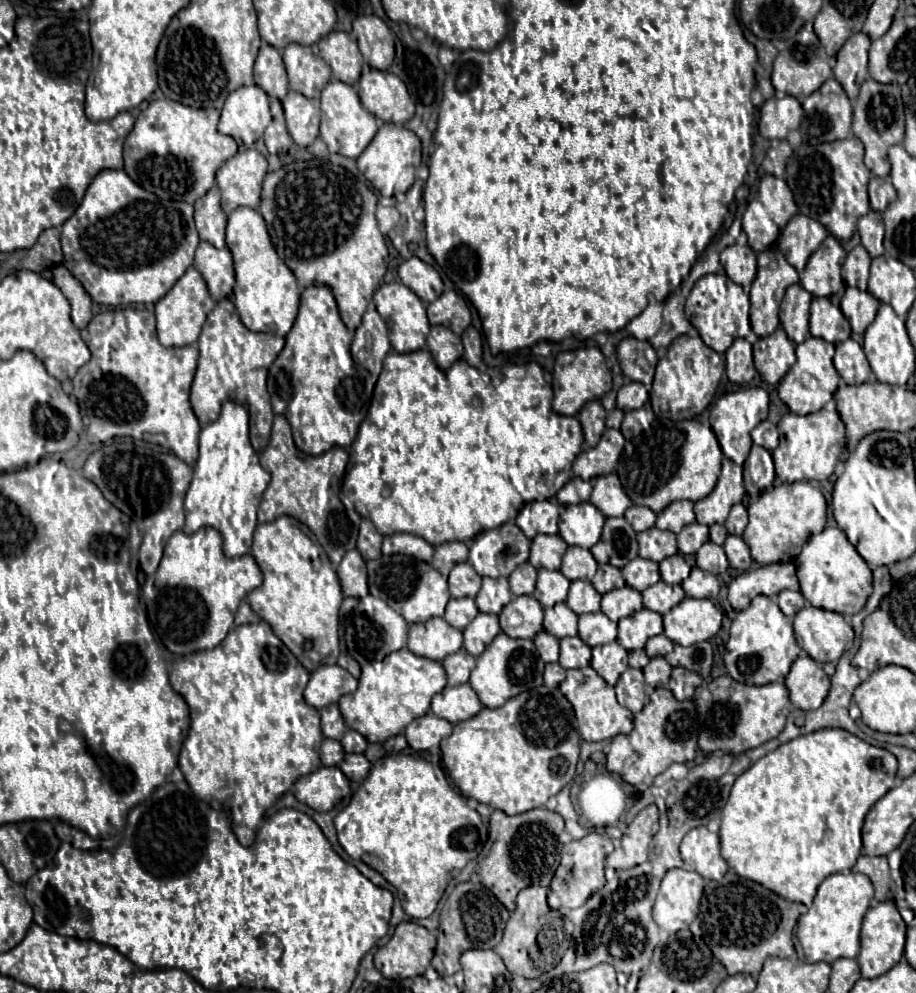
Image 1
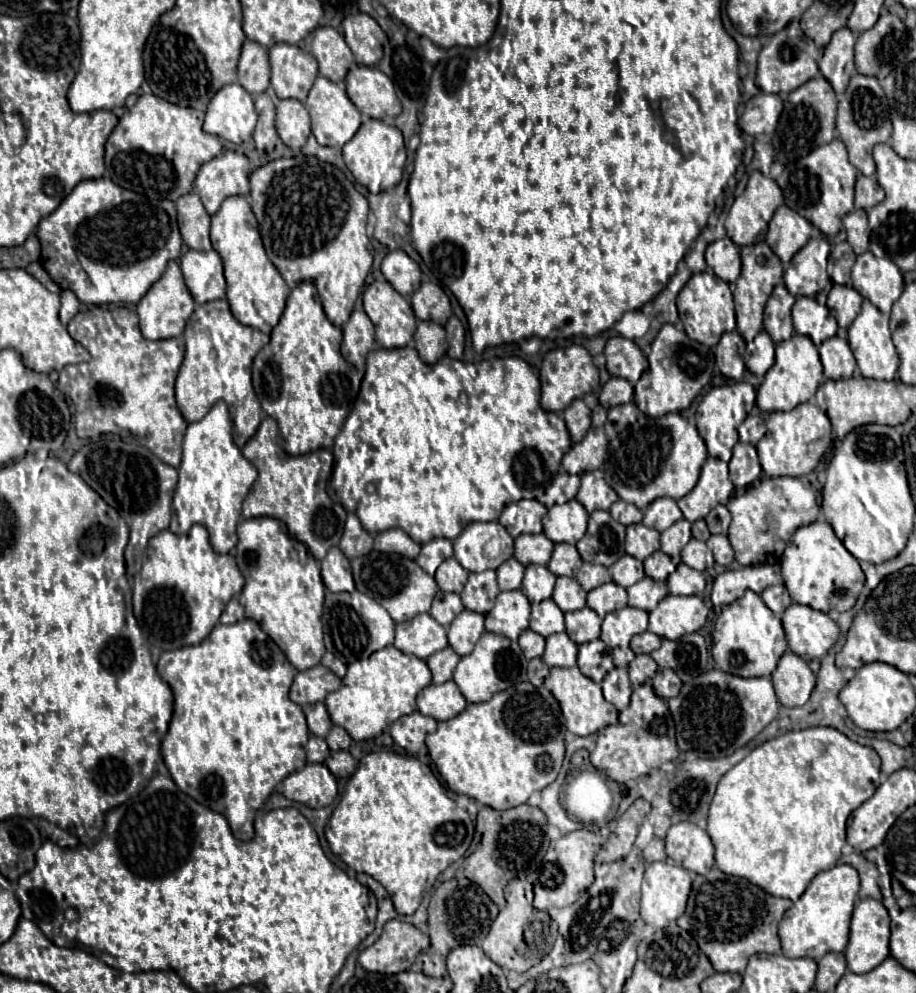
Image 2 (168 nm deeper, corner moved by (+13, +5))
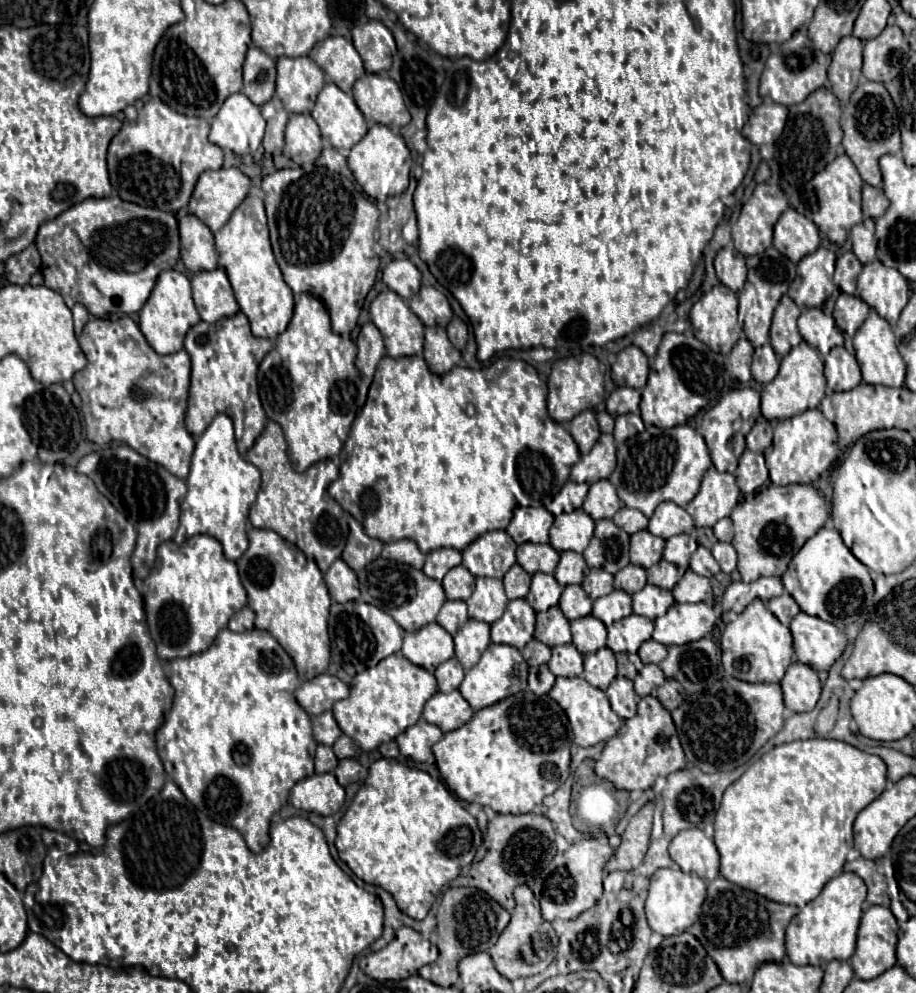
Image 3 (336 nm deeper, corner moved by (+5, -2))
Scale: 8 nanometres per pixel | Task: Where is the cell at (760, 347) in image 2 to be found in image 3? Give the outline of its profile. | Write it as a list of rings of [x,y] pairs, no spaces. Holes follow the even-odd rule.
[[[769,344],[756,348],[751,363],[751,374],[759,384],[771,382],[779,372],[779,360]]]

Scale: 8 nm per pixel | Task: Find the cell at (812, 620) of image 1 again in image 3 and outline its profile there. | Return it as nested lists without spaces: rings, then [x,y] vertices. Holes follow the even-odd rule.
[[[799,612],[795,620],[791,620],[789,628],[793,634],[797,660],[817,672],[829,670],[847,646],[847,636],[835,624],[809,616],[805,612]]]

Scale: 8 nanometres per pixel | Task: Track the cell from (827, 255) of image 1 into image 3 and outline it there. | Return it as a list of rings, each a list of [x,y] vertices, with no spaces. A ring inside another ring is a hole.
[[[819,248],[797,264],[797,276],[791,282],[787,294],[791,296],[791,300],[795,300],[799,308],[819,308],[831,296],[835,289],[833,275],[836,260],[835,252]]]

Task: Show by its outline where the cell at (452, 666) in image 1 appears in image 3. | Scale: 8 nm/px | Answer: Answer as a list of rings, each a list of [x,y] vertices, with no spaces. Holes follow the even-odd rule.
[[[451,658],[451,660],[443,662],[443,664],[439,664],[437,670],[435,670],[439,692],[457,690],[461,680],[463,680],[463,676],[465,676],[465,672],[463,672],[463,666],[459,664],[457,658]]]

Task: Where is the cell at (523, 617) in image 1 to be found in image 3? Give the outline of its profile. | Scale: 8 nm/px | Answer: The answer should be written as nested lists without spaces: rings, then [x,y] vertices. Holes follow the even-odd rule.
[[[525,598],[511,600],[505,614],[491,624],[491,640],[495,644],[509,644],[519,650],[533,638],[535,612]]]

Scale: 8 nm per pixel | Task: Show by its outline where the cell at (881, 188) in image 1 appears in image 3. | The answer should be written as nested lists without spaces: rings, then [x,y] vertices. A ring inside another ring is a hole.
[[[865,184],[863,186],[863,216],[877,220],[879,216],[883,216],[887,208],[889,208],[889,200],[885,198],[883,190]]]

